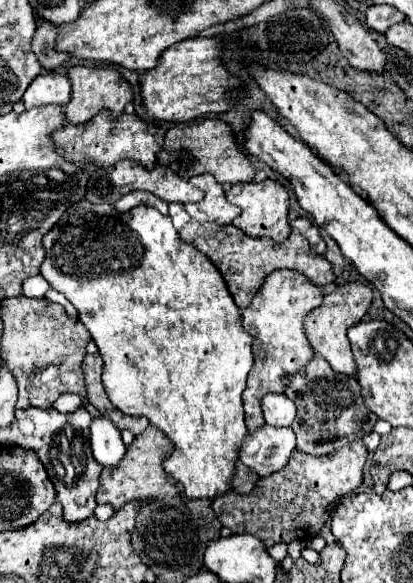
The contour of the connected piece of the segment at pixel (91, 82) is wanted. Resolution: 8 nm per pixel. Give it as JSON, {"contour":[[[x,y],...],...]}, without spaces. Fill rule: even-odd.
{"contour":[[[73,66],[69,68],[69,80],[71,80],[71,102],[65,106],[65,120],[69,124],[85,124],[93,116],[97,116],[101,110],[109,110],[109,118],[115,120],[119,114],[123,114],[125,104],[131,102],[133,92],[127,86],[127,82],[121,78],[121,74],[113,68],[85,68],[85,66]]]}

